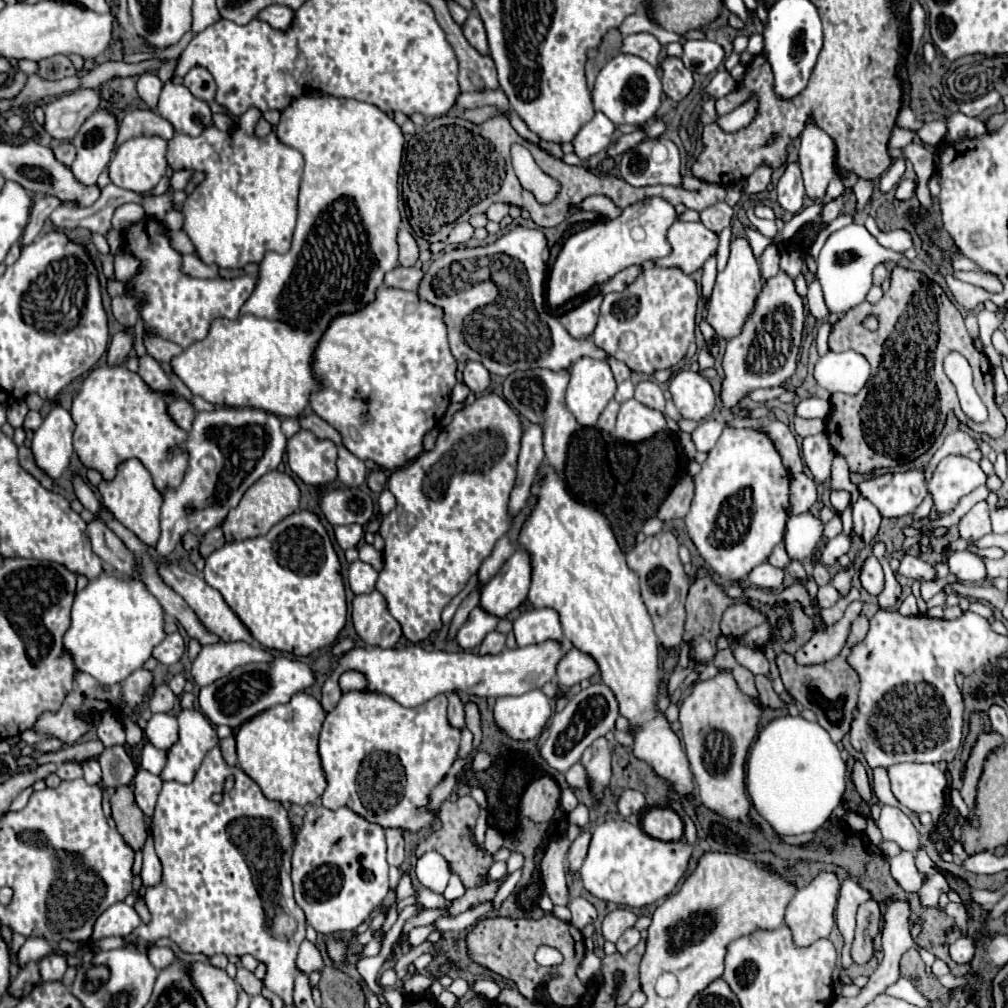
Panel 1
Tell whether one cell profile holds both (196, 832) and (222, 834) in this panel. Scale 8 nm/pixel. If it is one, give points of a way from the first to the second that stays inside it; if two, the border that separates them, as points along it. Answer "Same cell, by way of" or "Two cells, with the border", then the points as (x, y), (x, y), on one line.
Same cell, by way of (197, 842), (222, 836)

